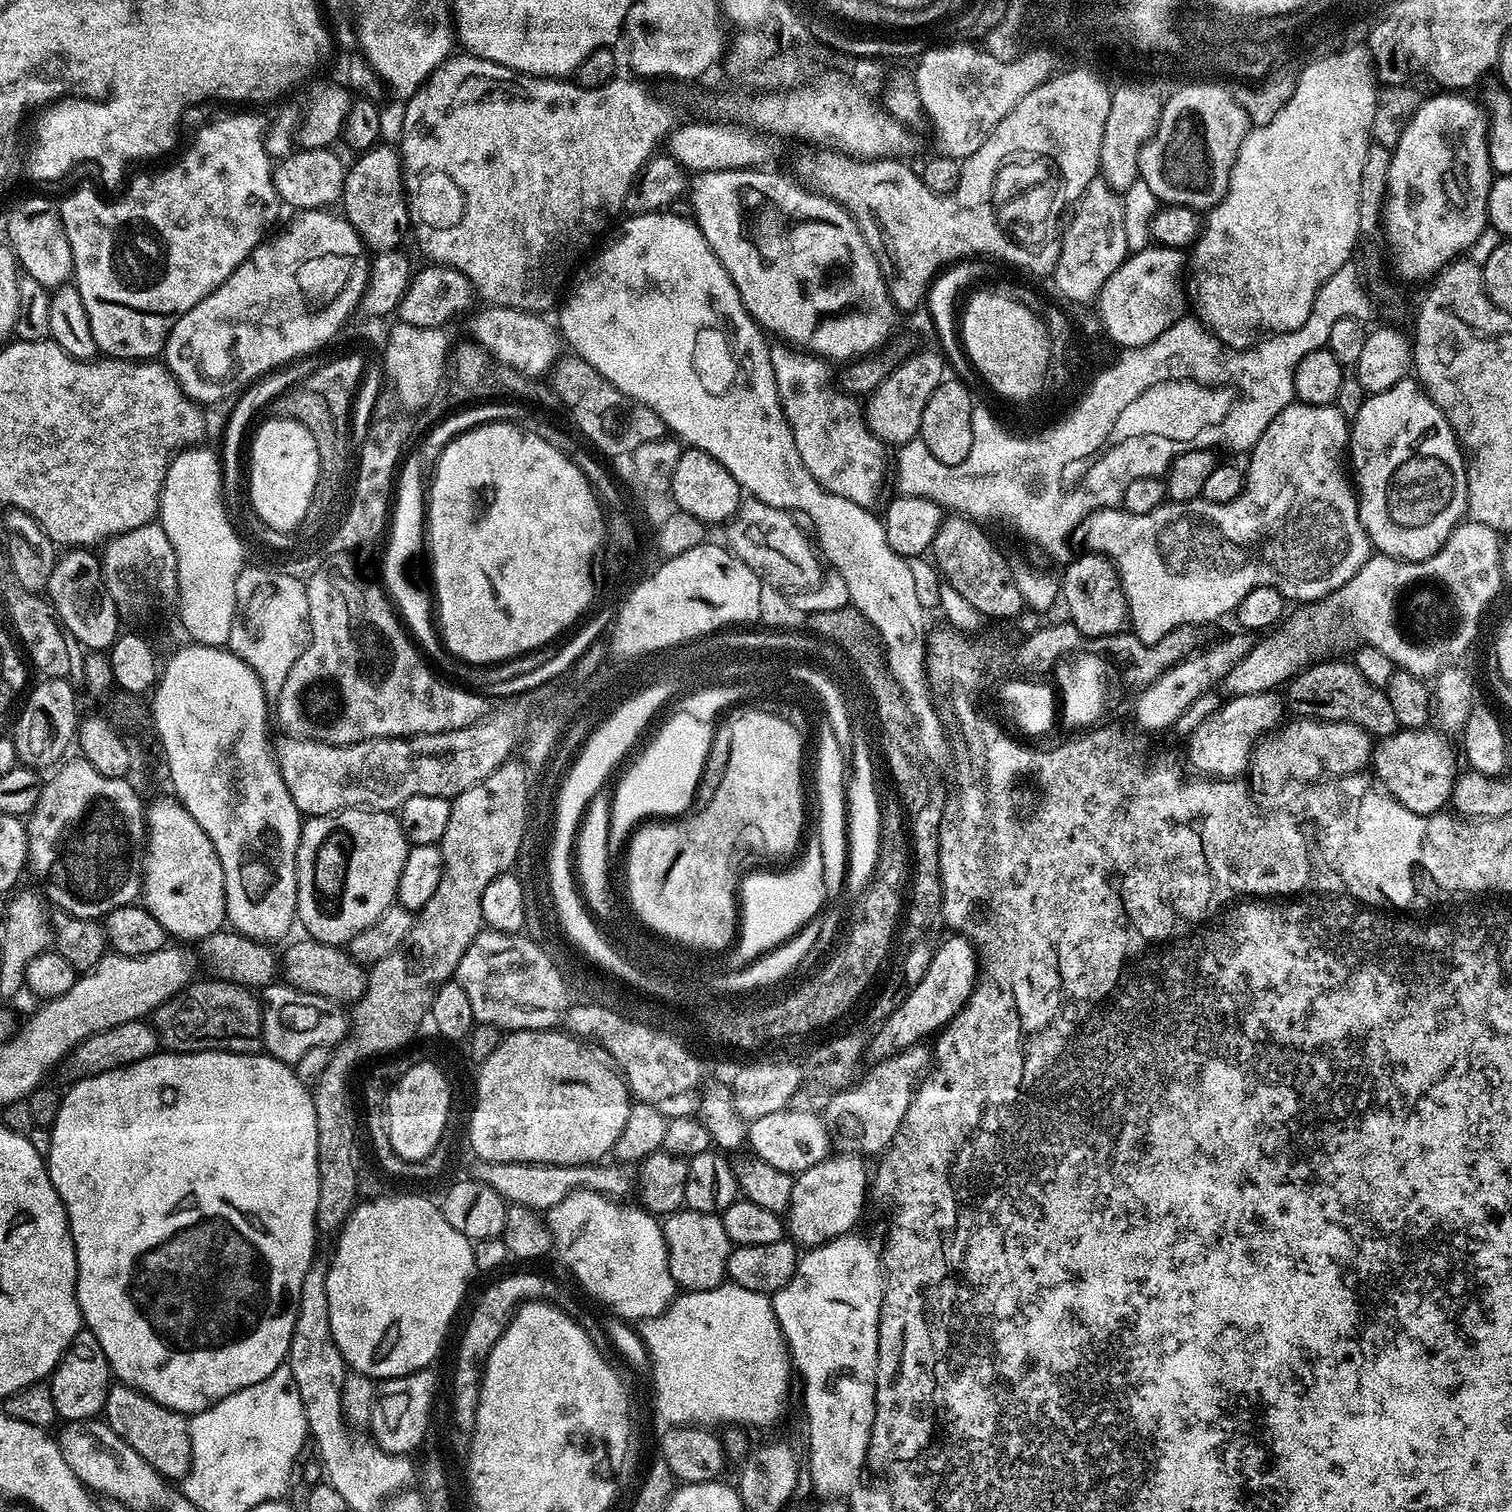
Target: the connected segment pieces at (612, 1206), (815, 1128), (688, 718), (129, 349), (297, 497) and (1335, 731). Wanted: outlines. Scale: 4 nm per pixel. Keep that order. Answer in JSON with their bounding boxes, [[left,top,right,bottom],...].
[[546,1189,678,1322],[747,1106,830,1174],[626,710,713,818],[59,116,282,362],[247,419,320,533],[1247,718,1374,792]]

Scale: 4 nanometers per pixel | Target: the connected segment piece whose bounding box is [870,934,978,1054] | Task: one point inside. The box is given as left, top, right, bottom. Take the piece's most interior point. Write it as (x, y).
(944, 988)

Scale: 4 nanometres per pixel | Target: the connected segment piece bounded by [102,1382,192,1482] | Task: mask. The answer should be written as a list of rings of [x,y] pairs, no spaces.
[[[116,1382],[108,1389],[102,1416],[114,1430],[114,1434],[118,1434],[118,1438],[122,1438],[134,1451],[142,1454],[142,1458],[146,1458],[146,1462],[161,1477],[180,1482],[188,1475],[188,1466],[192,1462],[192,1443],[188,1429],[190,1420],[185,1413],[175,1412],[173,1408],[154,1402],[136,1388]]]

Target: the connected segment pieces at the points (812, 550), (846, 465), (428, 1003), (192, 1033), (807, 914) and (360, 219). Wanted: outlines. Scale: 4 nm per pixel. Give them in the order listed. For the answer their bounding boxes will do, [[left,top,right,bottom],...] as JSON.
[[727,498,825,594],[772,346,886,508],[312,762,524,1237],[154,978,262,1054],[738,844,826,944],[342,143,410,253]]

